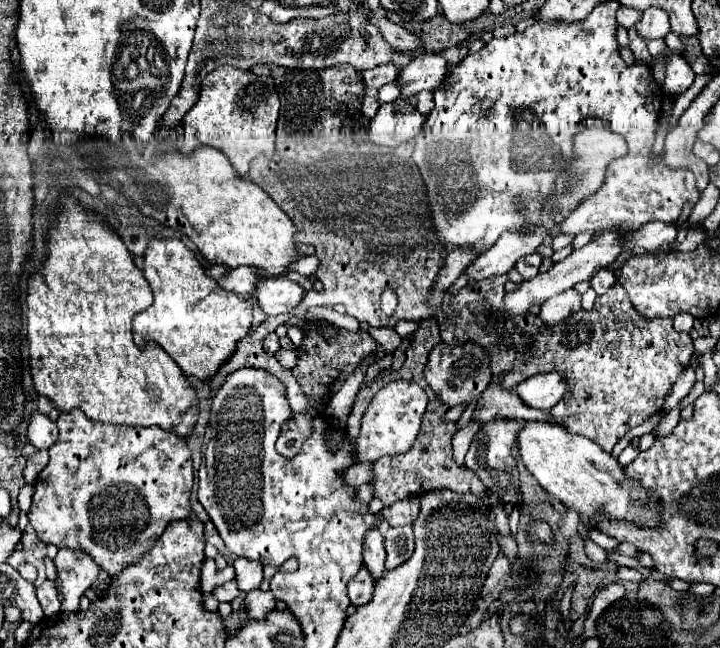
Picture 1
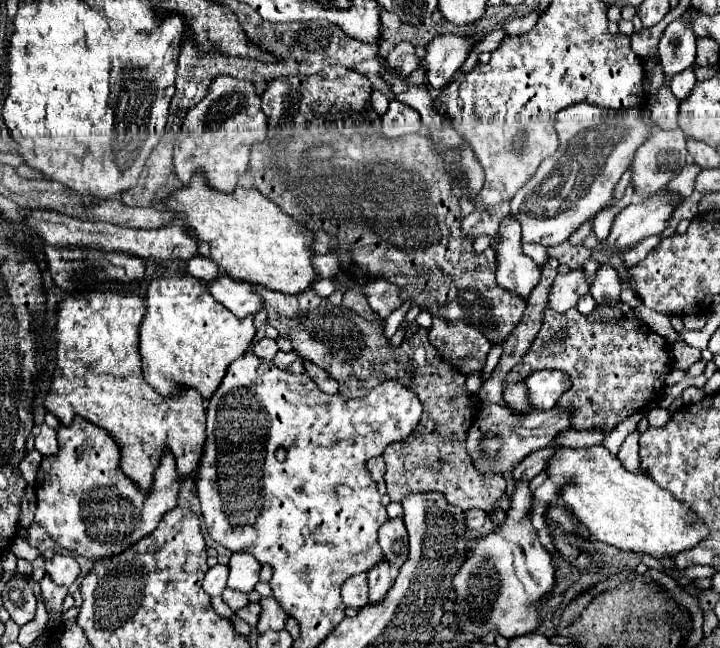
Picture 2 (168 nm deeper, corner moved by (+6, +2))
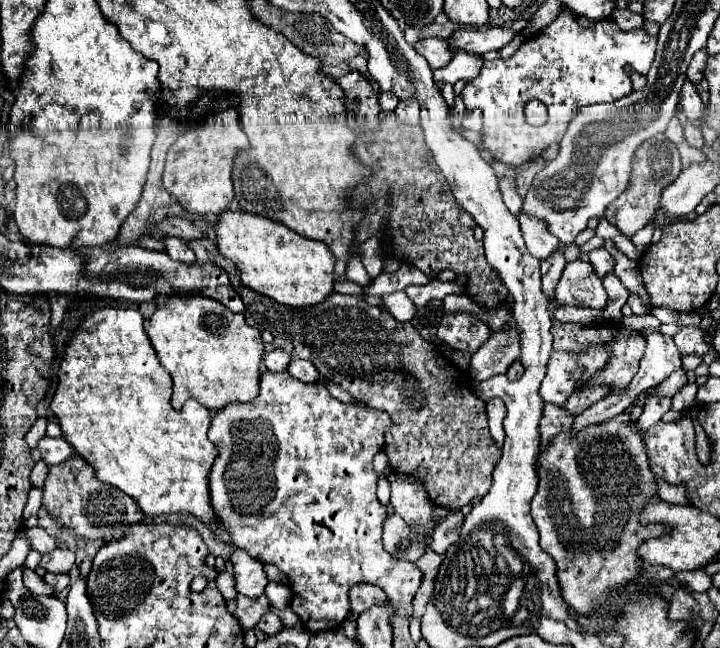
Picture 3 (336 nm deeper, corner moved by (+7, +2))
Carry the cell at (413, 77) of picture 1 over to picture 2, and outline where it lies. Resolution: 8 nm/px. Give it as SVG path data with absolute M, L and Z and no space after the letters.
M440 35L434 41L430 41L426 45L426 55L422 57L422 65L420 65L426 71L426 83L434 89L442 89L444 85L448 85L448 81L466 61L470 47L472 47L472 41L468 41L466 37L458 37L458 35Z

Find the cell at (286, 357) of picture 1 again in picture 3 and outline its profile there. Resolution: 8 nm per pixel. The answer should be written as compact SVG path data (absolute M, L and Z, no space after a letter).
M293 359L289 369L287 369L295 379L303 381L303 383L313 383L319 381L321 375L319 371L315 371L315 365L311 361L301 361L301 359Z

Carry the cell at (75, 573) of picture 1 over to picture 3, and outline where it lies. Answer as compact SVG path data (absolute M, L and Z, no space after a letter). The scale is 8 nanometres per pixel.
M53 549L51 553L45 553L41 559L41 567L51 573L69 573L75 563L75 553L69 549Z

